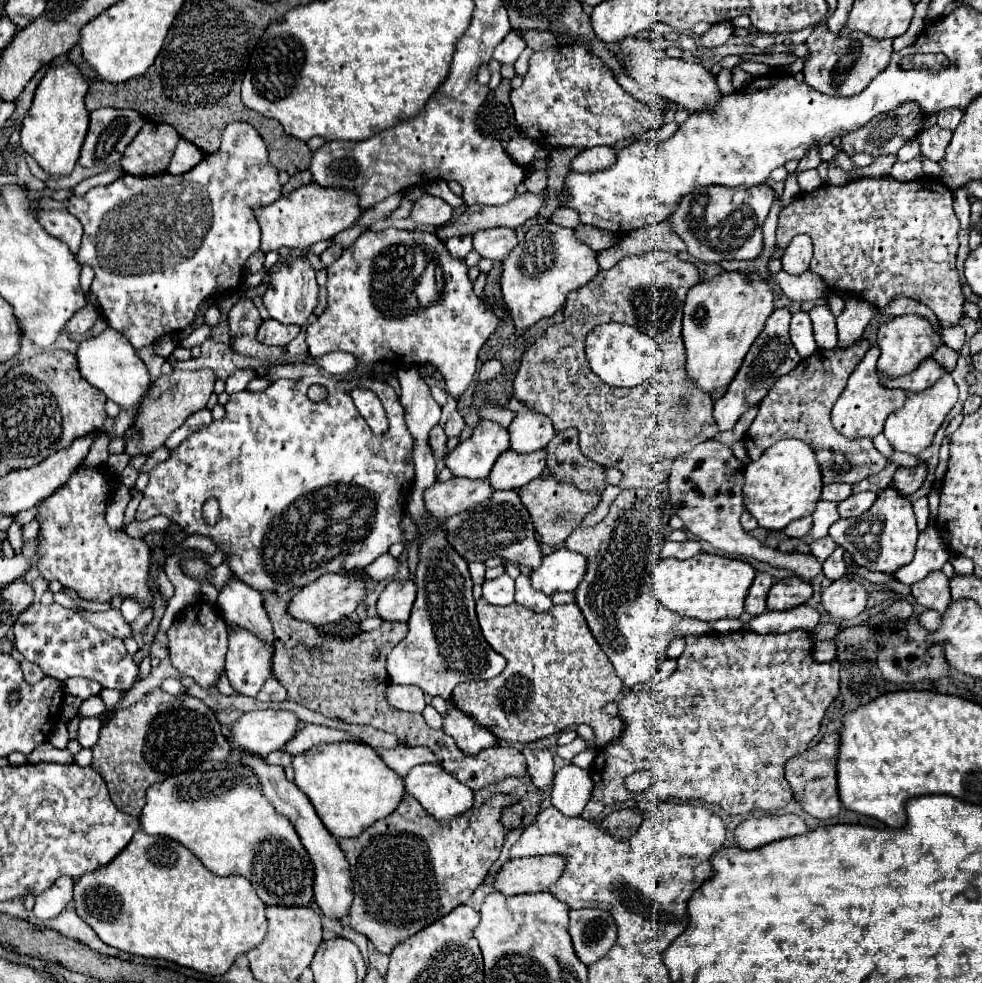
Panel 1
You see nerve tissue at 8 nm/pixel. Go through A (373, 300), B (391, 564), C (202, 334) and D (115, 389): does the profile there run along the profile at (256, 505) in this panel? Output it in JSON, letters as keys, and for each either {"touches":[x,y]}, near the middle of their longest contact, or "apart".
{"A":{"touches":[361,377]},"B":{"touches":[375,559]},"C":"apart","D":"apart"}

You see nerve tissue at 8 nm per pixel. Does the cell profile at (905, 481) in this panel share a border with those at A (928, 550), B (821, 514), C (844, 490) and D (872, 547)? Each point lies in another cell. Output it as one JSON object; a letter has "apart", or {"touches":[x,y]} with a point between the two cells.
{"A":"apart","B":"apart","C":"apart","D":{"touches":[898,491]}}

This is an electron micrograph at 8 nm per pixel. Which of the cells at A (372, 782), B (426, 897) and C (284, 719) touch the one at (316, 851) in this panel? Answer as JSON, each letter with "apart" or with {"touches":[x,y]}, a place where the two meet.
{"A":{"touches":[315,810]},"B":{"touches":[350,875]},"C":{"touches":[249,753]}}

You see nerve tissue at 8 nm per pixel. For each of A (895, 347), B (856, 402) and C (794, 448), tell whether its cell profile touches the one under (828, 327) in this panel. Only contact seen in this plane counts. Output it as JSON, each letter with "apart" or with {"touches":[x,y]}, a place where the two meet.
{"A":"apart","B":"apart","C":"apart"}

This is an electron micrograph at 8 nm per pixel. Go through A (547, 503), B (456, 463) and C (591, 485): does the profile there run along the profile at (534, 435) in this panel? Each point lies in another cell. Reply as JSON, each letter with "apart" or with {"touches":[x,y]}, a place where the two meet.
{"A":"apart","B":{"touches":[509,437]},"C":{"touches":[550,441]}}

